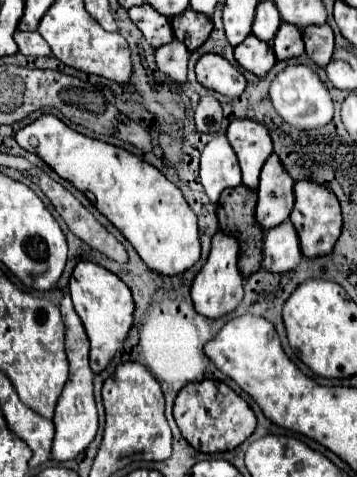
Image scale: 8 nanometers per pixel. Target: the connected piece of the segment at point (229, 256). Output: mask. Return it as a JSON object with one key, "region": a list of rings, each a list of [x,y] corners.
{"region":[[[217,231],[211,243],[211,253],[203,269],[197,273],[193,285],[191,285],[191,299],[195,305],[195,311],[201,313],[203,317],[217,319],[227,313],[231,313],[243,299],[243,277],[237,269],[237,253],[239,253],[239,243],[235,237],[225,235],[223,231]]]}

